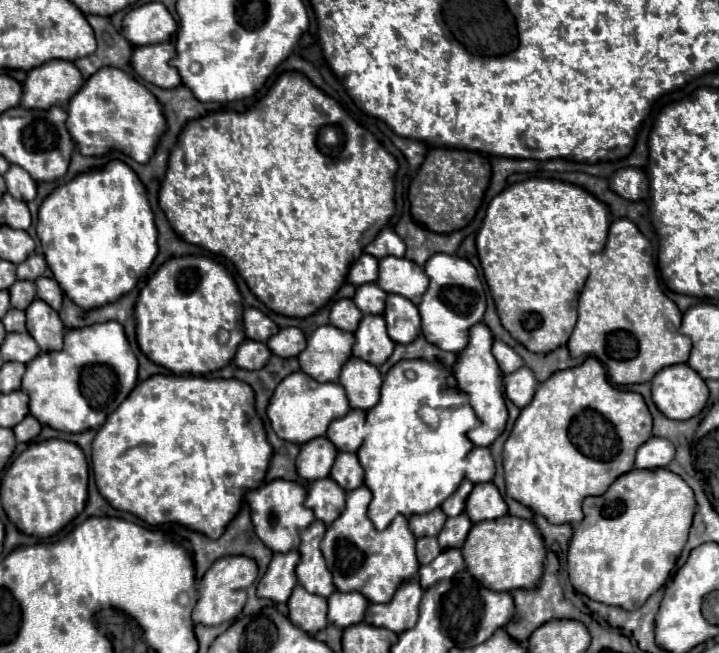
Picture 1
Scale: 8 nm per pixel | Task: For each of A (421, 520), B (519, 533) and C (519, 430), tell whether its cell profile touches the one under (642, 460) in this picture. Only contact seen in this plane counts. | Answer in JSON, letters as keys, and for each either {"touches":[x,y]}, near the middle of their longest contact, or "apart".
{"A":"apart","B":"apart","C":{"touches":[637,450]}}

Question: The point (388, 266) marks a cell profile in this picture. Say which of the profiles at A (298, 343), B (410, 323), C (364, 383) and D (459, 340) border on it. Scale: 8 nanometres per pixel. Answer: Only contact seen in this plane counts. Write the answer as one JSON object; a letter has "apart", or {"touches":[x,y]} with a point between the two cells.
{"A":"apart","B":{"touches":[404,296]},"C":"apart","D":{"touches":[426,287]}}

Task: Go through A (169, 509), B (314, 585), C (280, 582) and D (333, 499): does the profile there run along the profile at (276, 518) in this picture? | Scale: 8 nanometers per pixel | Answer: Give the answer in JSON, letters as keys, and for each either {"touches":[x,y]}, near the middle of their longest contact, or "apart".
{"A":{"touches":[251,489]},"B":{"touches":[302,531]},"C":{"touches":[286,551]},"D":{"touches":[307,505]}}

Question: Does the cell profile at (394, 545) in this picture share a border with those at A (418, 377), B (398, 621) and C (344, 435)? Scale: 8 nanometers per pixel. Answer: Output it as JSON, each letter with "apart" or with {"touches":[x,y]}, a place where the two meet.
{"A":{"touches":[367,514]},"B":{"touches":[394,591]},"C":"apart"}

